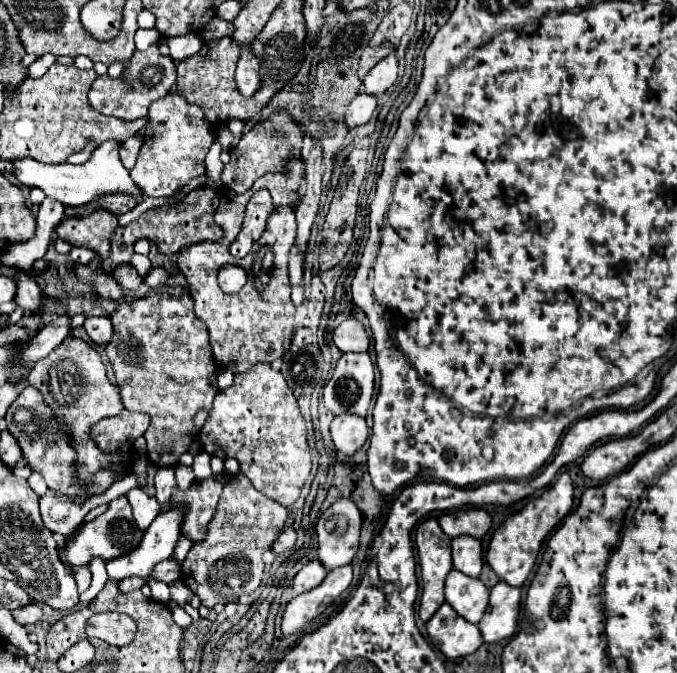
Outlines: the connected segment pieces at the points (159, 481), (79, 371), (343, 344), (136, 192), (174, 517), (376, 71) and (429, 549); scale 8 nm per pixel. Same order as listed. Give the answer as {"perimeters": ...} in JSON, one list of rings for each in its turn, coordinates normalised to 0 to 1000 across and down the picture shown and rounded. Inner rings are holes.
{"perimeters":[[[[233,695],[230,703],[230,734],[227,734],[227,740],[239,749],[239,752],[245,752],[248,746],[251,746],[251,740],[254,740],[254,734],[257,734],[257,728],[260,728],[260,707],[258,707],[258,695]]],[[[97,499],[97,505],[80,523],[74,523],[74,529],[68,529],[68,535],[59,535],[44,550],[41,571],[62,582],[65,597],[77,606],[80,621],[95,627],[95,642],[103,645],[103,660],[115,678],[109,689],[112,710],[124,719],[124,725],[130,725],[133,710],[148,698],[162,698],[171,707],[183,707],[192,698],[192,678],[180,672],[148,672],[133,648],[136,630],[183,609],[177,577],[160,565],[151,532],[136,511],[112,499]]],[[[523,473],[508,475],[502,484],[493,487],[490,505],[505,523],[541,523],[547,514],[547,502],[538,484]]],[[[157,208],[154,214],[148,214],[136,232],[124,241],[124,244],[62,244],[56,238],[21,238],[21,259],[24,264],[38,273],[38,276],[56,276],[65,282],[68,291],[89,297],[97,306],[115,309],[115,306],[127,306],[151,291],[162,291],[162,288],[186,288],[195,291],[201,297],[213,297],[213,285],[198,273],[198,267],[192,264],[189,253],[180,247],[177,232],[174,232],[174,211],[168,208]]],[[[260,752],[260,755],[245,755],[242,761],[236,761],[230,767],[230,773],[222,779],[222,785],[216,788],[216,796],[210,799],[210,808],[204,811],[204,817],[198,817],[192,826],[177,826],[174,832],[162,832],[162,838],[157,838],[157,850],[160,850],[160,859],[162,862],[186,862],[186,859],[195,859],[195,856],[204,856],[204,859],[216,859],[216,868],[222,871],[225,877],[225,889],[233,892],[233,895],[245,895],[251,889],[251,871],[245,865],[233,865],[233,862],[222,862],[225,856],[225,847],[233,835],[245,832],[248,826],[254,826],[257,820],[257,811],[266,799],[266,785],[269,785],[269,773],[272,773],[272,752]]],[[[576,77],[570,86],[564,86],[538,116],[538,137],[544,140],[564,140],[570,137],[588,113],[588,86],[582,77]]],[[[629,770],[614,788],[614,814],[623,844],[623,889],[620,918],[632,918],[656,895],[656,862],[668,847],[668,799],[659,796],[644,770]]]]}

